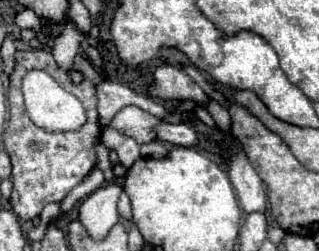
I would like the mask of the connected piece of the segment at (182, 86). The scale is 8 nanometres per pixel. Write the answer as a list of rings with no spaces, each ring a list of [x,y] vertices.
[[[168,64],[158,66],[154,70],[154,80],[148,86],[148,92],[150,96],[162,98],[162,100],[176,100],[176,102],[192,100],[192,102],[198,102],[202,108],[206,108],[210,102],[204,90],[184,70]]]

